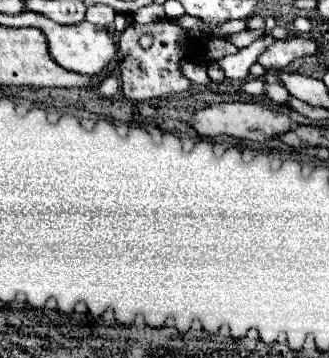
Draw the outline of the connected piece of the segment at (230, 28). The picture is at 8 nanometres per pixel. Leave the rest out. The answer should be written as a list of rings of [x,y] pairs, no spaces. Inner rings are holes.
[[[243,18],[243,20],[229,20],[229,22],[221,24],[215,32],[211,32],[211,36],[219,36],[219,38],[223,38],[223,36],[227,36],[227,34],[241,32],[241,30],[245,30],[245,28],[247,28],[247,20],[245,20],[245,18]]]

